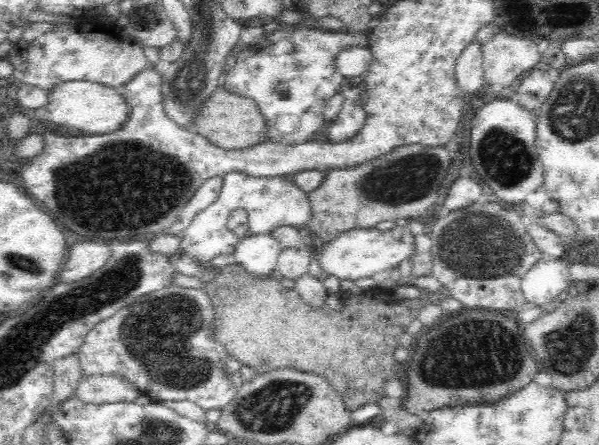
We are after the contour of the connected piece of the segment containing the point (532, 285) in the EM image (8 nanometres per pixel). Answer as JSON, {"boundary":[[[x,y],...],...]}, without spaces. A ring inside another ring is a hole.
{"boundary":[[[539,260],[521,282],[525,306],[543,306],[556,301],[561,292],[567,290],[571,284],[569,266],[571,261]]]}

